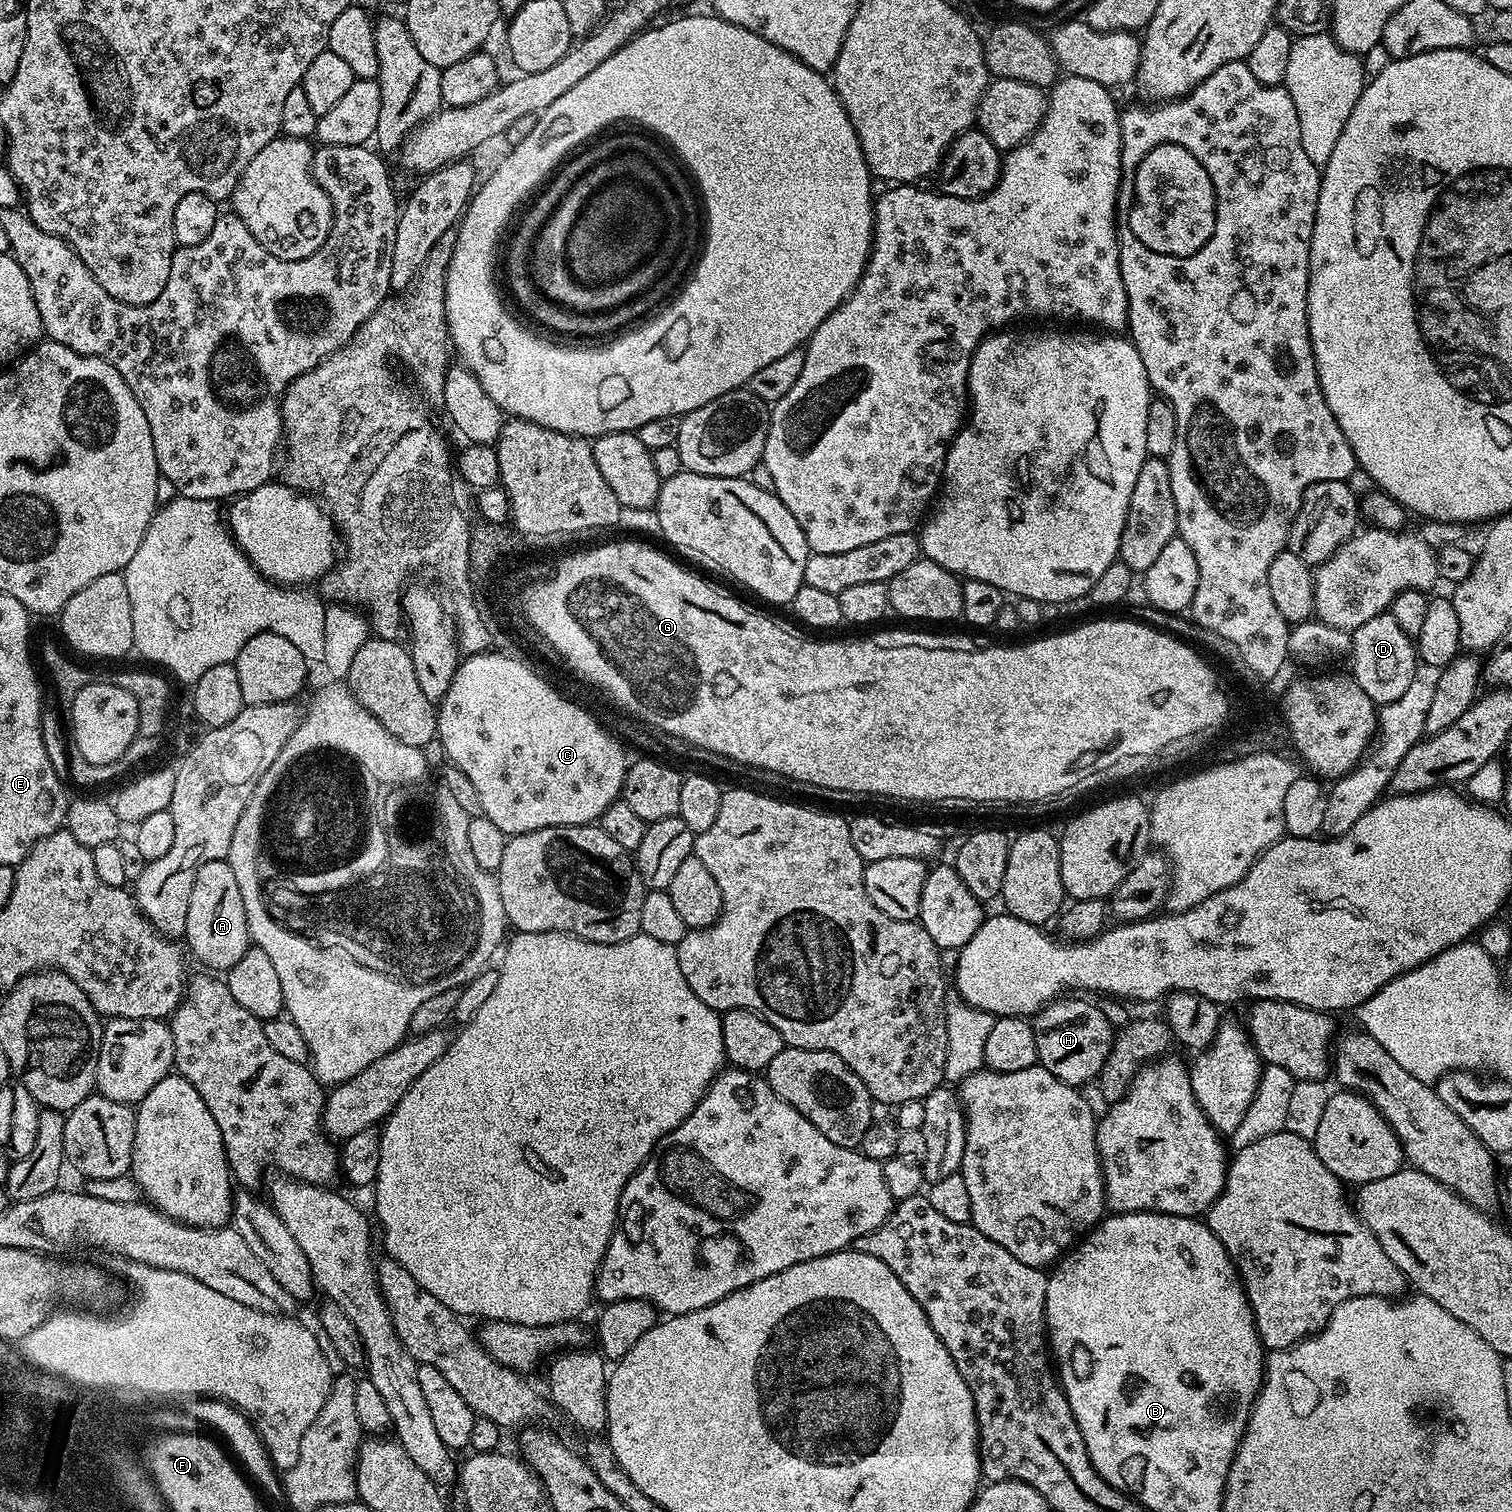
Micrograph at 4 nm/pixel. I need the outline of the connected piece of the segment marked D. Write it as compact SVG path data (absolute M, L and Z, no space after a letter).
M1391 611L1378 614L1370 618L1370 622L1362 622L1351 634L1352 669L1350 675L1353 680L1366 690L1373 704L1379 706L1394 702L1410 687L1414 678L1414 670L1418 663L1418 653L1413 637L1408 636L1398 622L1394 622Z

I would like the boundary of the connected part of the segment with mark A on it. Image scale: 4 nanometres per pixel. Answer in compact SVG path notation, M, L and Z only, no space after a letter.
M227 859L206 862L194 874L194 890L190 890L190 910L186 910L183 939L188 940L187 951L196 955L197 962L216 974L227 973L250 947L242 893L238 891L234 870L230 870Z

